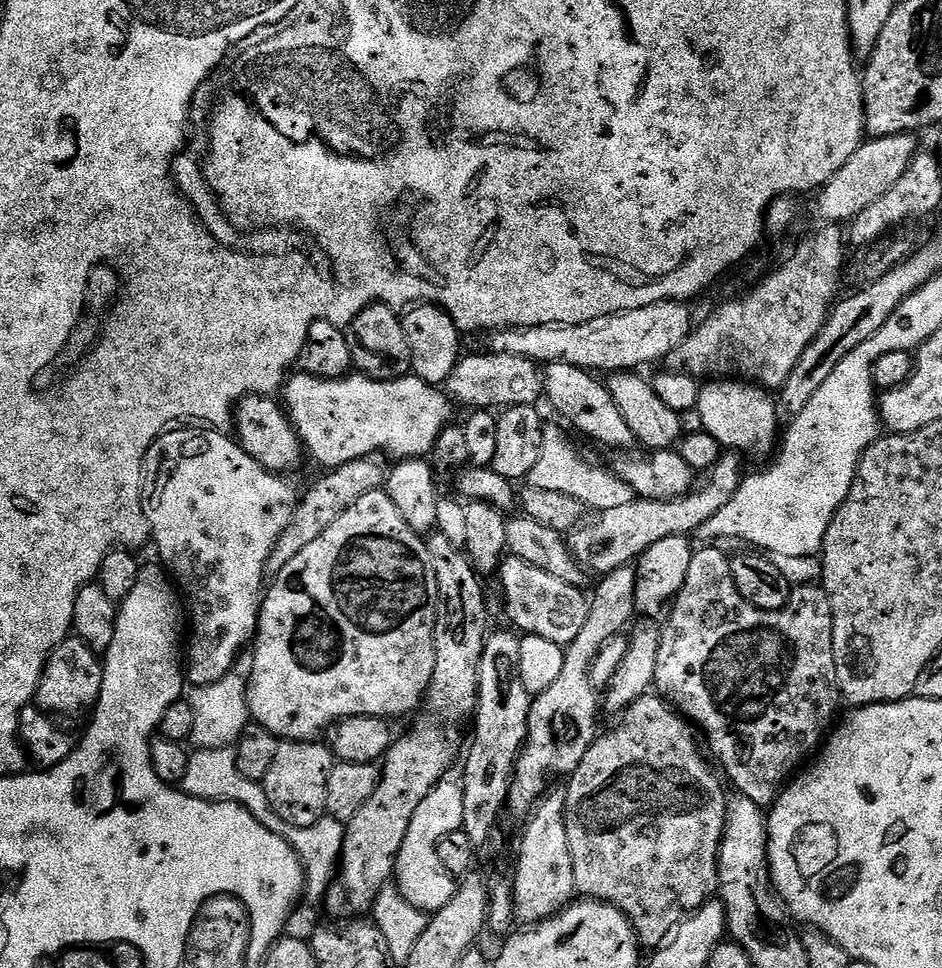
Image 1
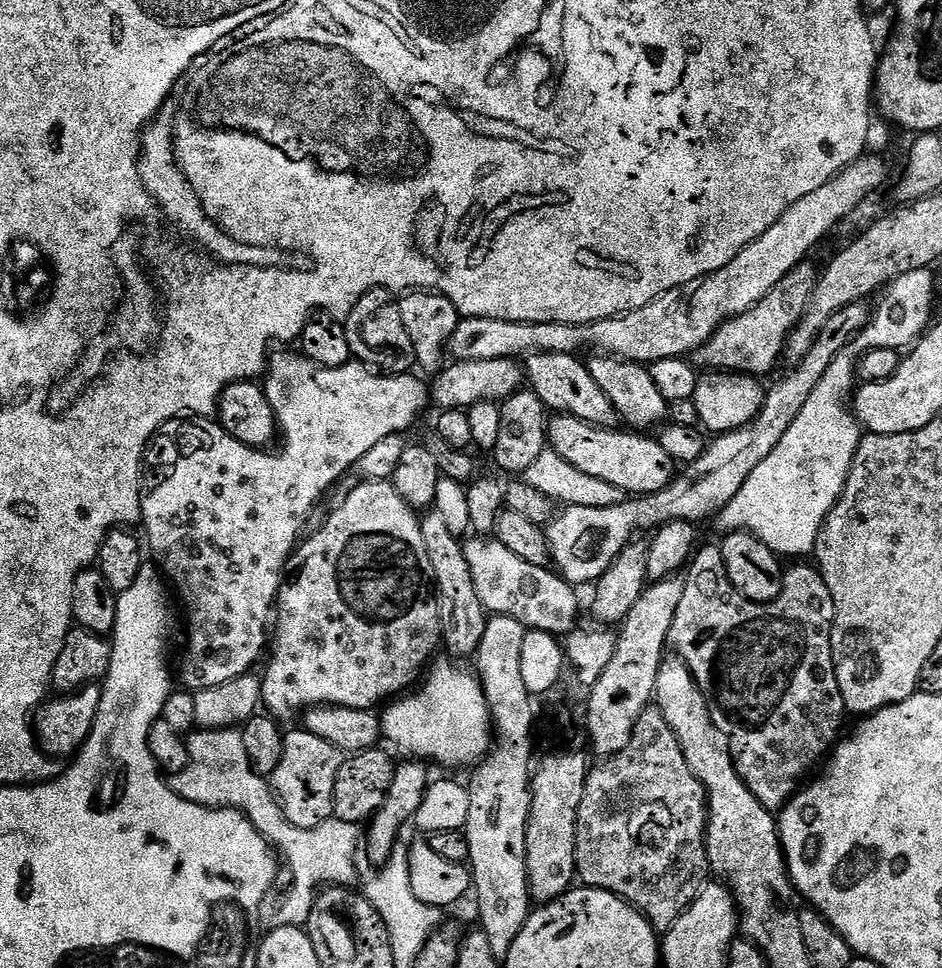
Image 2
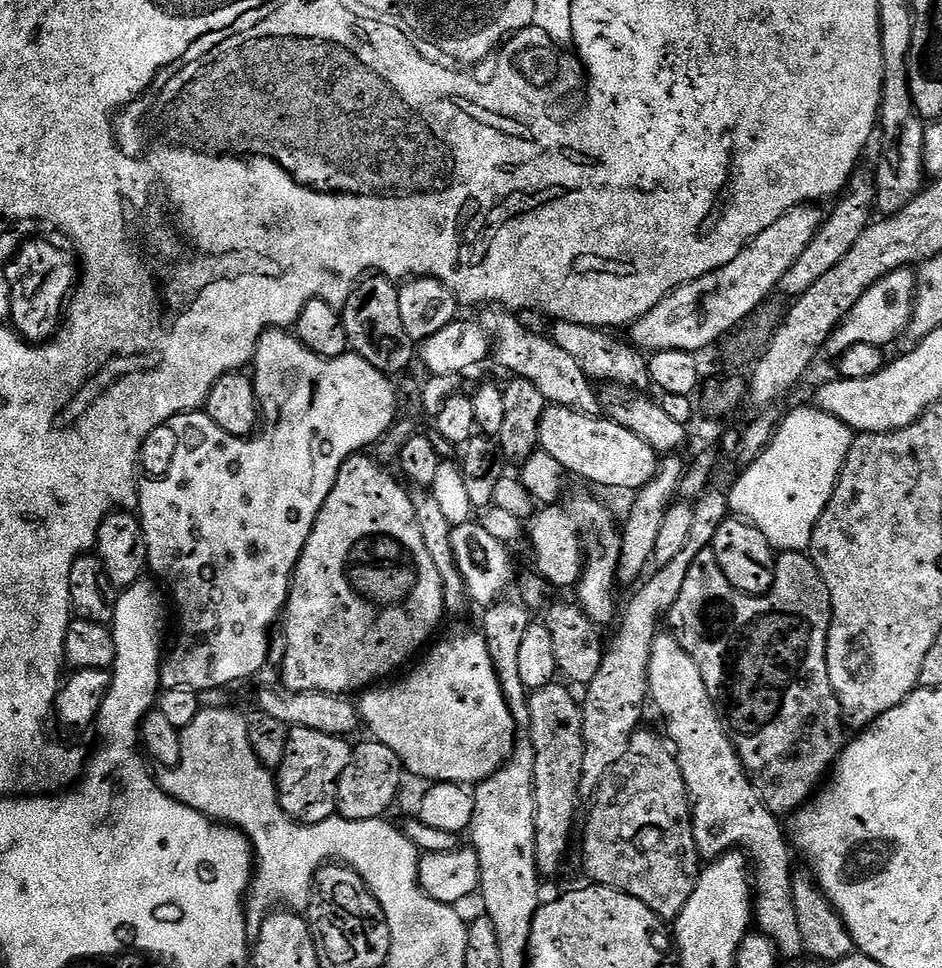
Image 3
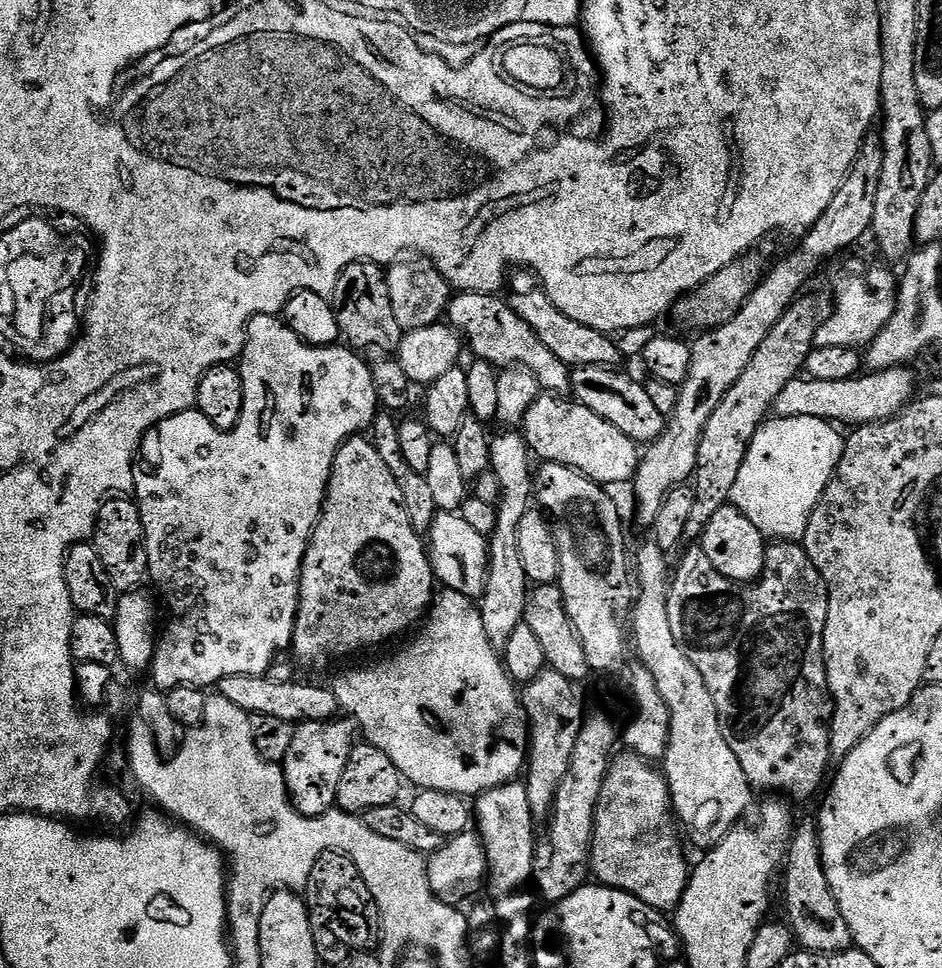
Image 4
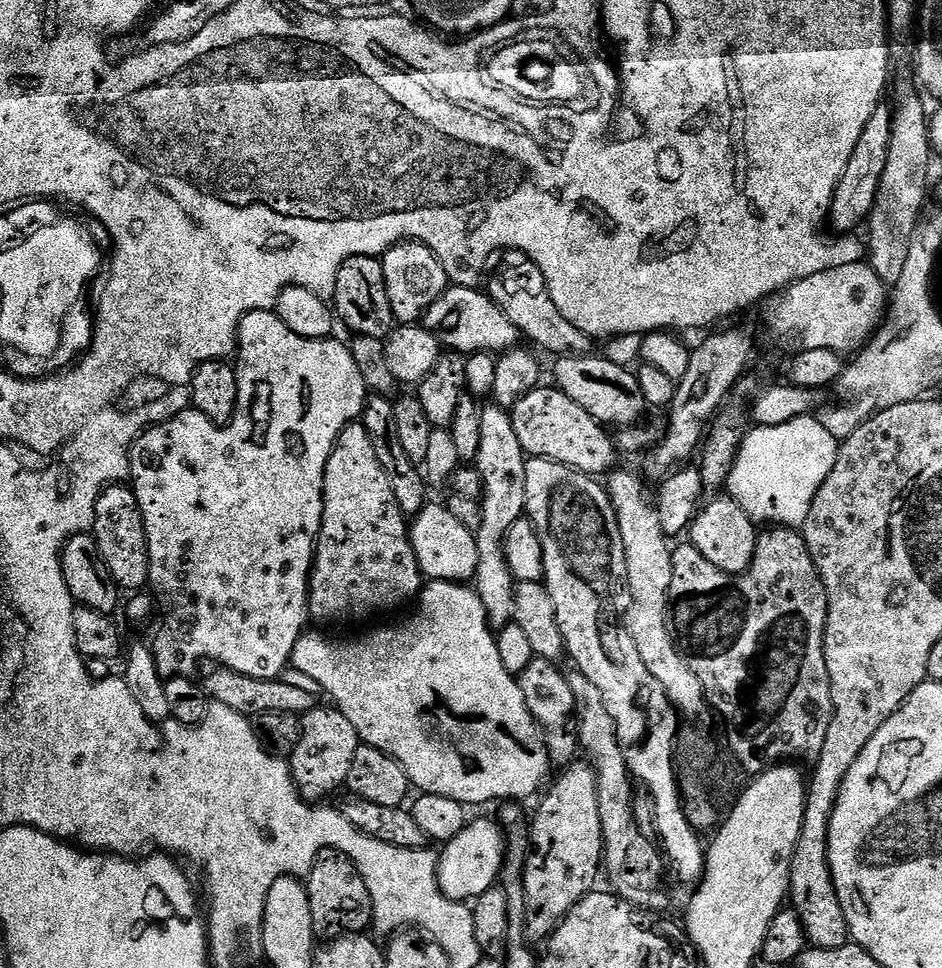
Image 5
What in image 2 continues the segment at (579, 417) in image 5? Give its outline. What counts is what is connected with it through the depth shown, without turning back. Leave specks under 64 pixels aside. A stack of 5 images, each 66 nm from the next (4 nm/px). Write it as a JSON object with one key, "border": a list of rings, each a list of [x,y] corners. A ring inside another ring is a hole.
{"border":[[[556,414],[548,421],[547,447],[557,452],[566,462],[570,462],[574,470],[590,474],[590,478],[610,482],[610,486],[618,486],[618,490],[632,498],[660,492],[671,483],[678,468],[660,445],[659,439],[647,440],[647,435],[637,434],[632,430],[615,432],[616,430],[612,426],[600,427],[573,416]]]}

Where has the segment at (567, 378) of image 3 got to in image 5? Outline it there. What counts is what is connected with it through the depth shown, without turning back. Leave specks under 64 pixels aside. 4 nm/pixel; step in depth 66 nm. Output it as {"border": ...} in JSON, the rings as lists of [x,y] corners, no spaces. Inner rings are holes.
{"border":[[[450,286],[430,306],[430,310],[424,316],[423,327],[429,332],[436,333],[441,345],[445,349],[455,350],[460,354],[471,354],[473,352],[491,352],[493,354],[503,354],[509,348],[515,348],[521,343],[520,331],[506,318],[506,314],[496,303],[487,291],[475,288],[458,288]]]}

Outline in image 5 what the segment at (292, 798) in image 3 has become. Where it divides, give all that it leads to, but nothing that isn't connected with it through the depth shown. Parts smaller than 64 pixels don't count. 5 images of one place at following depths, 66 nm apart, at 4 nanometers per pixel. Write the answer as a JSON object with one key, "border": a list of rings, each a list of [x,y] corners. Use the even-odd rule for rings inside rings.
{"border":[[[317,706],[305,712],[300,725],[298,746],[290,753],[290,767],[296,788],[303,800],[324,802],[331,792],[343,789],[348,782],[350,766],[354,766],[354,754],[362,746],[358,730],[350,726],[346,714],[334,706]]]}

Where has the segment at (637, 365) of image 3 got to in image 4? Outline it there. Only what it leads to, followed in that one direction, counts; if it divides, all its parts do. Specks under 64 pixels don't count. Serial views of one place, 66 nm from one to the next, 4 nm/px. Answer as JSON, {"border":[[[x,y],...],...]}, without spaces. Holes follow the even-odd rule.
{"border":[[[520,270],[515,274],[517,276],[513,275],[510,280],[512,309],[516,311],[518,318],[522,318],[522,322],[526,322],[526,326],[530,326],[530,330],[534,330],[534,334],[538,334],[538,338],[542,338],[542,342],[563,364],[569,366],[620,364],[618,363],[620,348],[612,341],[615,339],[609,333],[599,332],[590,326],[582,326],[582,322],[574,322],[574,318],[566,318],[566,314],[562,314],[562,310],[558,310],[558,306],[552,304],[552,299],[543,287],[538,286],[537,277],[531,271]]]}

